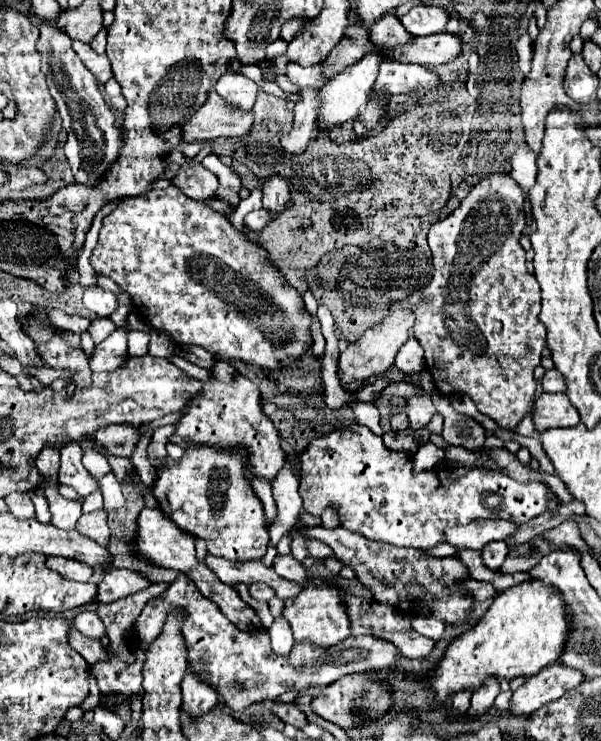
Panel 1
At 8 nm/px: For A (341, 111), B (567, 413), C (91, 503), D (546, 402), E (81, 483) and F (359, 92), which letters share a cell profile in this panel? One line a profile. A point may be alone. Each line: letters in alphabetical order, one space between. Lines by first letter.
A F
B D
C
E

